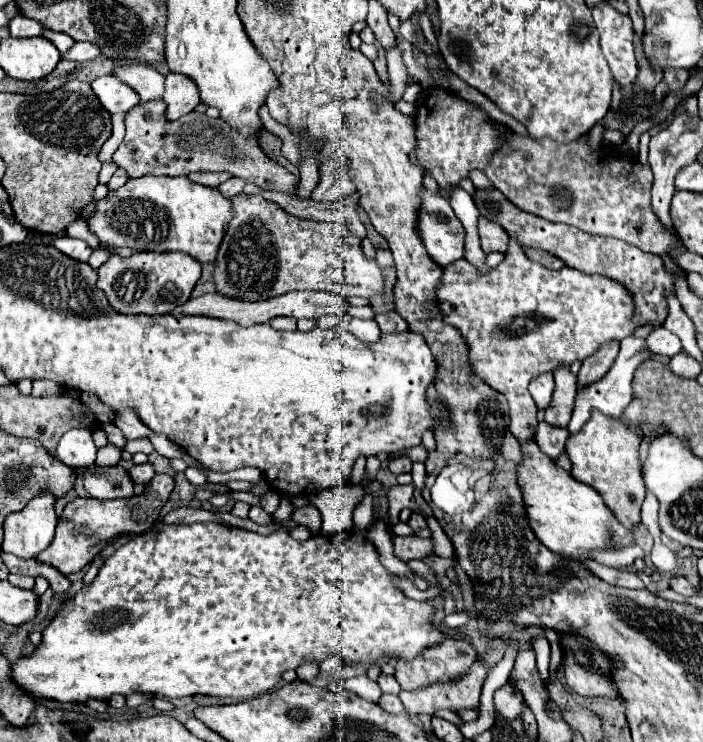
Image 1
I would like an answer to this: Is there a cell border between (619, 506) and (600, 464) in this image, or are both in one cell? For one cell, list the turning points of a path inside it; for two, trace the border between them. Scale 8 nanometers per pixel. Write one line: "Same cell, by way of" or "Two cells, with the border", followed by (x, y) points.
Same cell, by way of (612, 479), (601, 475)

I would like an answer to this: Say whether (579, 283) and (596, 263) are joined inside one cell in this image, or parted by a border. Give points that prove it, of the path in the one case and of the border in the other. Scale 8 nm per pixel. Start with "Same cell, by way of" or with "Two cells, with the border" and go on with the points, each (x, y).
Two cells, with the border (565, 267), (574, 268), (586, 275), (604, 276), (622, 284), (631, 293), (634, 304), (633, 321), (636, 327)

